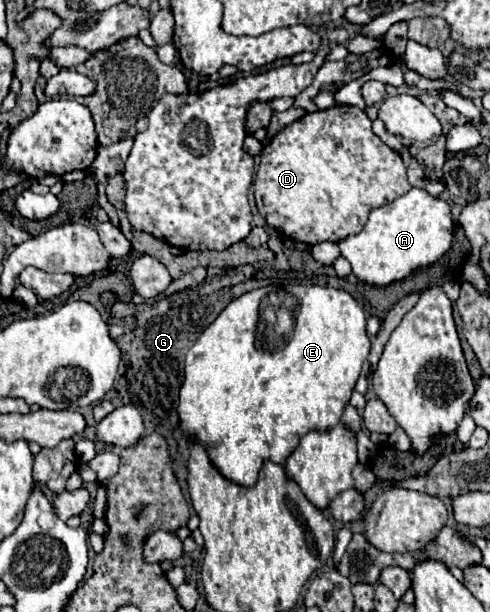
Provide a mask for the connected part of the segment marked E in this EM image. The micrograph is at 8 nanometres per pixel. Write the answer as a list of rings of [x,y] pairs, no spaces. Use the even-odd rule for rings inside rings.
[[[316,284],[286,286],[286,288],[264,286],[264,288],[250,290],[250,292],[242,294],[240,298],[234,298],[220,312],[220,316],[200,334],[200,338],[194,342],[194,346],[186,354],[186,368],[184,368],[186,378],[184,378],[184,384],[180,388],[180,404],[178,404],[178,414],[180,414],[184,434],[190,440],[196,440],[206,448],[210,460],[214,462],[214,466],[220,470],[222,476],[226,476],[228,480],[232,480],[240,486],[252,486],[252,484],[256,484],[256,476],[258,476],[258,470],[260,470],[264,460],[284,464],[286,458],[296,450],[298,442],[302,440],[302,436],[306,432],[328,430],[340,420],[344,406],[348,404],[350,394],[354,390],[354,384],[360,376],[362,364],[368,358],[368,352],[370,352],[370,338],[366,334],[366,316],[364,316],[364,310],[358,306],[358,302],[348,292],[328,288],[328,286],[316,286]]]

